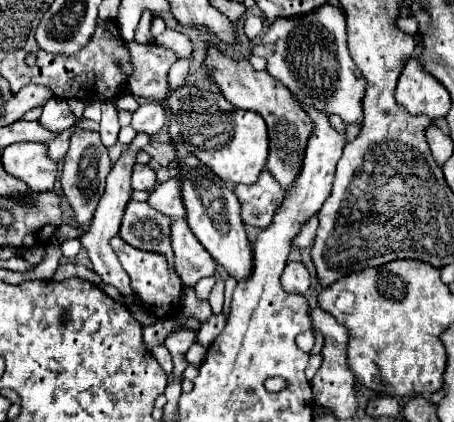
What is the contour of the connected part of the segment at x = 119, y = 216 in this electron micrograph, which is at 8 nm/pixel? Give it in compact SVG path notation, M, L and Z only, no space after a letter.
M137 132L137 136L133 138L133 142L127 146L127 150L119 156L119 160L113 164L109 176L107 176L107 186L105 186L105 194L103 194L103 200L99 202L99 208L95 212L95 218L89 226L89 230L81 236L81 244L85 246L85 250L89 252L89 258L93 262L93 270L101 276L103 284L111 284L115 288L121 290L121 294L125 298L133 298L131 304L137 304L139 300L135 298L135 294L131 292L131 286L129 286L129 280L127 280L127 272L123 272L113 248L109 246L109 240L115 238L119 234L119 228L121 228L121 220L123 220L123 212L127 208L127 202L133 194L133 188L131 188L131 172L133 172L133 166L135 166L135 158L137 154L151 142L151 136L145 134L145 132Z

